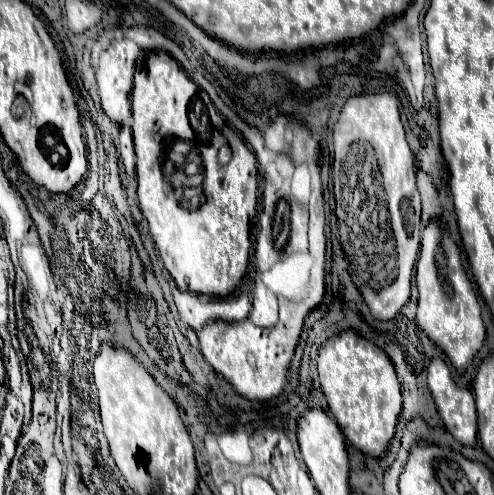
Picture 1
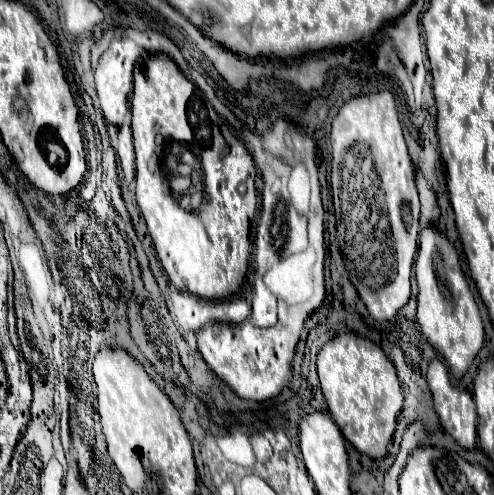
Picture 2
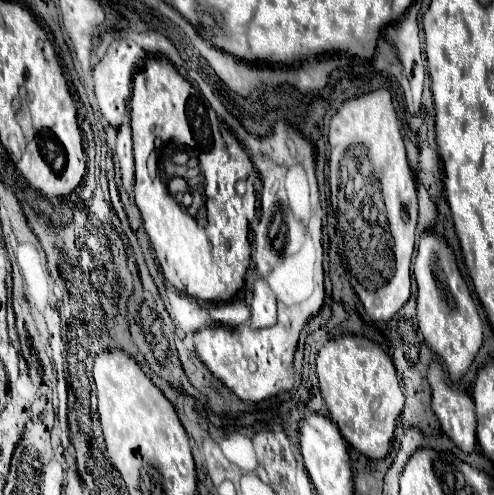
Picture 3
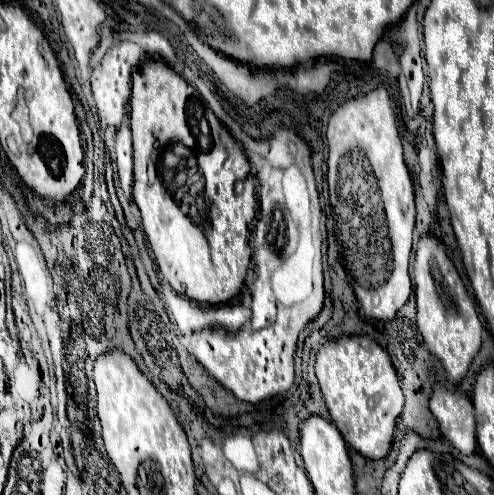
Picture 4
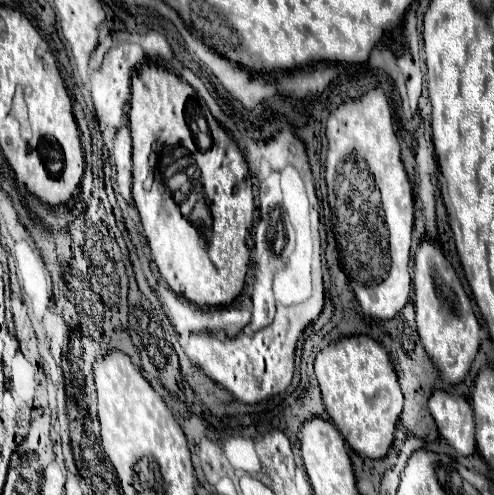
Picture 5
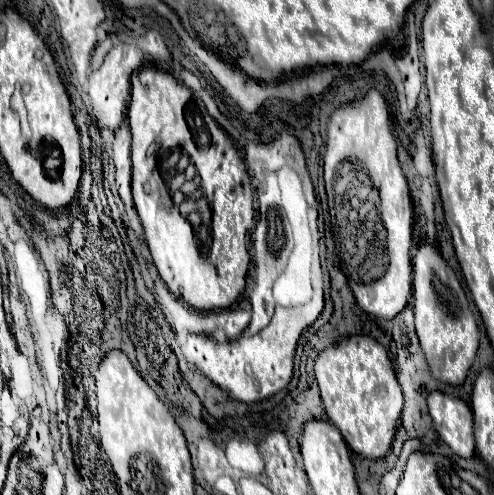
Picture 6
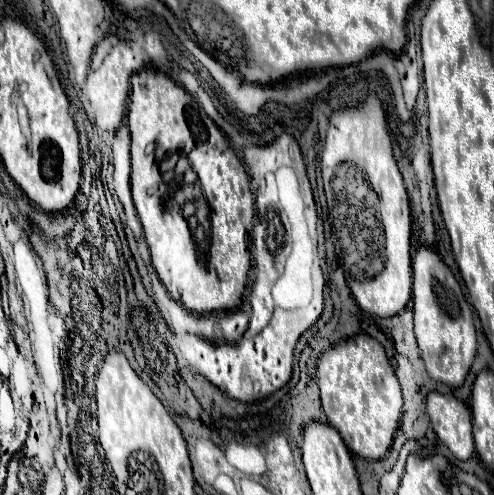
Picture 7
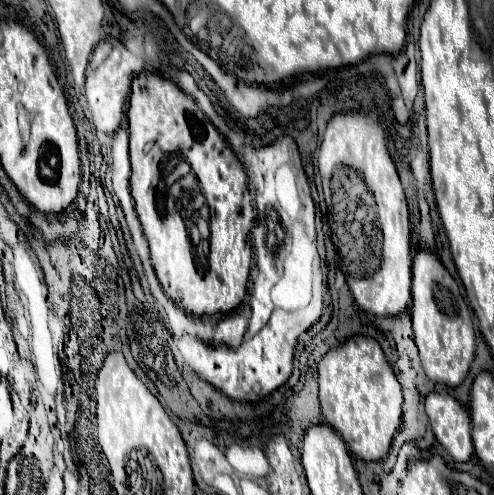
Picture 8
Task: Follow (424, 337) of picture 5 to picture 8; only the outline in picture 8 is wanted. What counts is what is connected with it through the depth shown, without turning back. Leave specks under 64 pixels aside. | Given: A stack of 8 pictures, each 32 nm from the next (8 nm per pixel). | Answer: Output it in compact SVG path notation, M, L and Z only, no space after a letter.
M418 250L412 260L412 328L426 376L446 386L460 386L470 370L476 350L472 312L452 274L430 250Z

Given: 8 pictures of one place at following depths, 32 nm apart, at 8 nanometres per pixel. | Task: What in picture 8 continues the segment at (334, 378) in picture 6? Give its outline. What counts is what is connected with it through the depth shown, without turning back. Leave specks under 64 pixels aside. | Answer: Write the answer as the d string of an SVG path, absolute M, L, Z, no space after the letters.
M358 334L338 348L328 350L318 364L318 384L326 424L344 438L354 456L382 460L400 428L402 390L380 344L374 338Z

